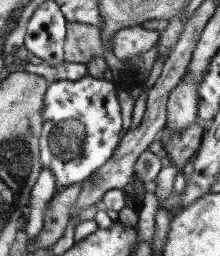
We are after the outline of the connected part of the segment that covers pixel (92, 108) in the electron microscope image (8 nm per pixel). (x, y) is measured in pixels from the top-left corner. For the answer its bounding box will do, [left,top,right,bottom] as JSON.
[38,75,123,192]

